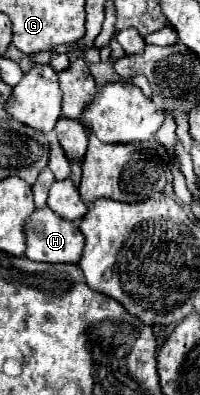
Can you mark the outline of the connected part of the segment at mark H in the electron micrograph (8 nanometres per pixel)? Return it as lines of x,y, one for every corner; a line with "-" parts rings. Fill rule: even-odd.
36,208
28,222
24,256
34,262
76,264
84,248
84,236
70,220
60,218
50,208

